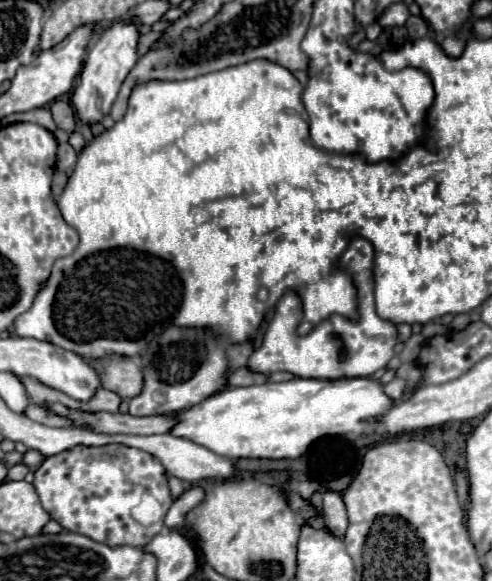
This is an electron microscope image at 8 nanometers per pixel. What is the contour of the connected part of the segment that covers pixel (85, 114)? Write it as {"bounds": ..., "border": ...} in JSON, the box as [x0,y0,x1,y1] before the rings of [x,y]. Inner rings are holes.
{"bounds":[73,19,139,123],"border":[[[117,19],[109,29],[105,29],[99,39],[91,45],[83,71],[81,71],[81,83],[77,85],[73,93],[73,105],[77,109],[77,115],[83,123],[95,123],[101,121],[103,115],[109,113],[121,83],[127,79],[129,71],[135,67],[139,55],[137,55],[137,45],[139,45],[139,29],[135,21],[125,21]]]}

